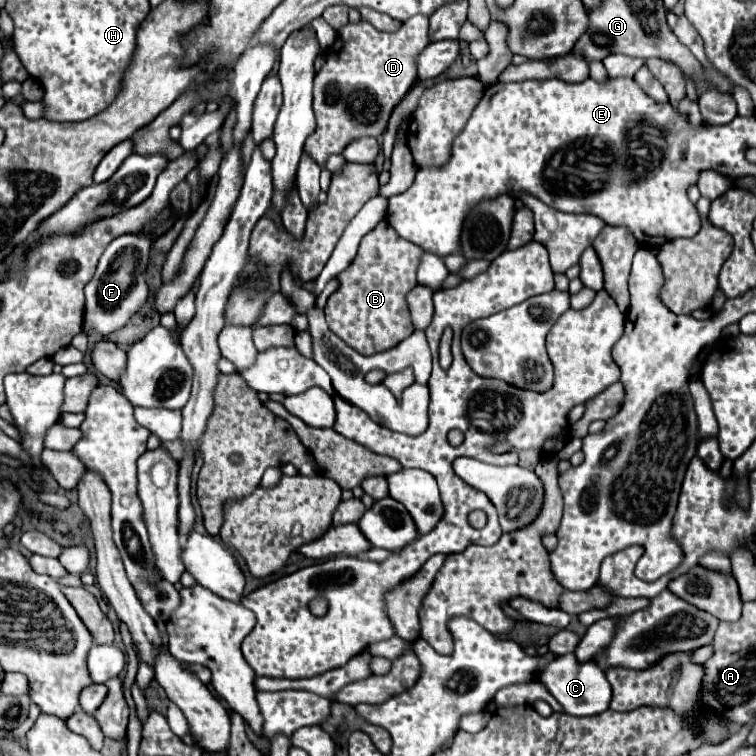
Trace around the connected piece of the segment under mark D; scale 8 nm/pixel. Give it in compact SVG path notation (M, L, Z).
M414 15L394 33L382 33L364 19L338 29L334 45L326 51L326 63L314 77L314 113L318 113L318 129L306 139L304 151L318 165L324 165L330 155L342 153L352 139L382 135L392 109L416 83L414 59L428 45L426 15Z

